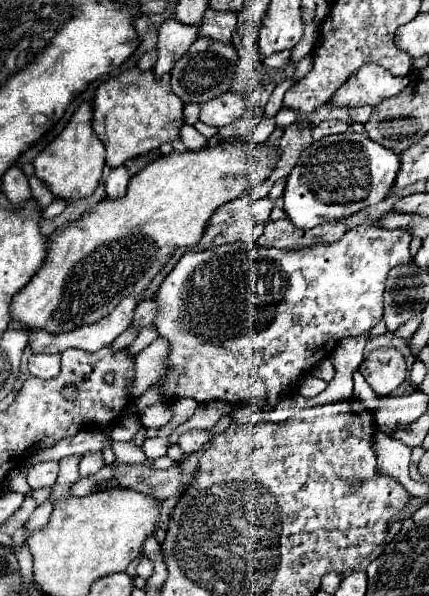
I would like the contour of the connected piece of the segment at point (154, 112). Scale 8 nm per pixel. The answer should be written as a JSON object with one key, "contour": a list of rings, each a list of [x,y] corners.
{"contour":[[[131,67],[125,73],[103,81],[95,91],[93,129],[105,143],[107,163],[111,167],[119,167],[127,159],[145,155],[165,141],[179,139],[183,125],[183,101],[179,101],[179,97],[171,93],[169,75],[157,79],[153,71]]]}

